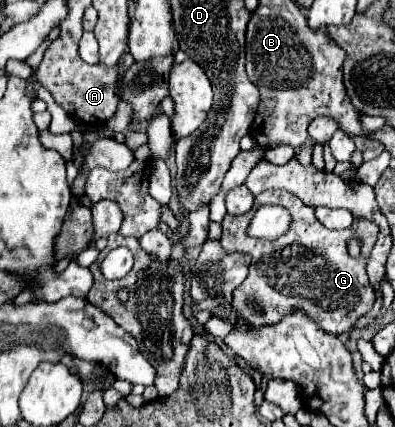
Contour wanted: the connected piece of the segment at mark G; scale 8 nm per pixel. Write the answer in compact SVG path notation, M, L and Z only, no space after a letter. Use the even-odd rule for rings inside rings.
M266 190L256 200L250 212L242 216L226 214L222 220L220 244L226 252L246 252L252 256L248 278L234 290L234 312L250 322L252 326L278 324L286 314L304 312L312 322L316 322L328 334L340 336L350 330L354 322L364 316L376 302L376 294L370 286L366 274L366 258L378 238L378 224L370 218L354 218L350 228L328 230L310 206L300 202L294 194L286 190ZM264 204L276 204L290 212L292 224L286 234L276 240L254 238L248 234L254 212ZM358 240L362 244L362 256L352 258L348 254L348 242ZM248 298L256 298L264 306L264 314L254 314L246 306Z

